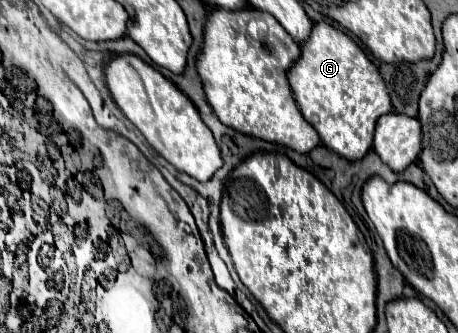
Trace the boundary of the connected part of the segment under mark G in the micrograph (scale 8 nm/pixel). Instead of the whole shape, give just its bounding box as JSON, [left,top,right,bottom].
[289,22,393,160]

